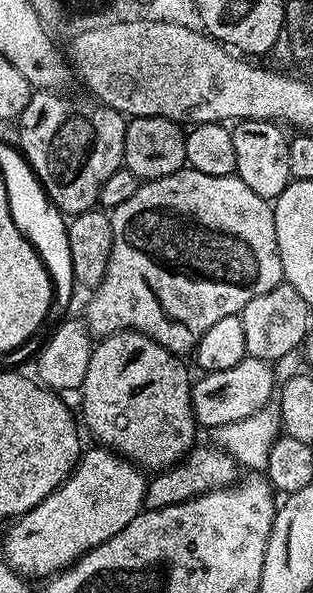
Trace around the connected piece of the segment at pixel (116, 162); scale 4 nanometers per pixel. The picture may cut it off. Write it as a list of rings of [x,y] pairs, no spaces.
[[[63,91],[32,92],[29,103],[19,112],[17,118],[19,125],[17,145],[39,182],[43,184],[43,190],[47,192],[51,204],[56,205],[64,215],[74,215],[96,208],[105,179],[109,179],[113,171],[124,168],[123,152],[128,118],[98,99],[92,99],[87,95],[66,97],[67,95]]]

